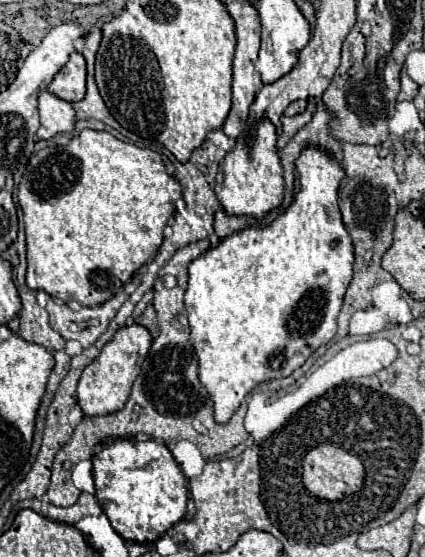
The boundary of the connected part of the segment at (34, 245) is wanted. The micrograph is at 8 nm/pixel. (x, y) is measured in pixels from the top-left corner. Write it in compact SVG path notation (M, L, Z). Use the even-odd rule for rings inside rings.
M84 129L68 145L46 147L34 153L18 185L18 203L26 227L26 285L32 291L46 291L64 303L76 299L94 307L114 297L142 265L150 263L162 245L174 203L182 197L180 183L164 169L156 151L118 141L106 131Z

